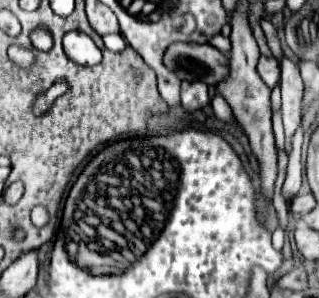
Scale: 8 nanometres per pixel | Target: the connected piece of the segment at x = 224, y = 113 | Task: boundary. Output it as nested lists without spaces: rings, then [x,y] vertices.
[[[217,94],[213,100],[211,100],[211,106],[213,106],[213,112],[217,118],[225,120],[225,122],[233,122],[233,112],[229,108],[229,104],[225,102],[225,98],[221,94]]]

